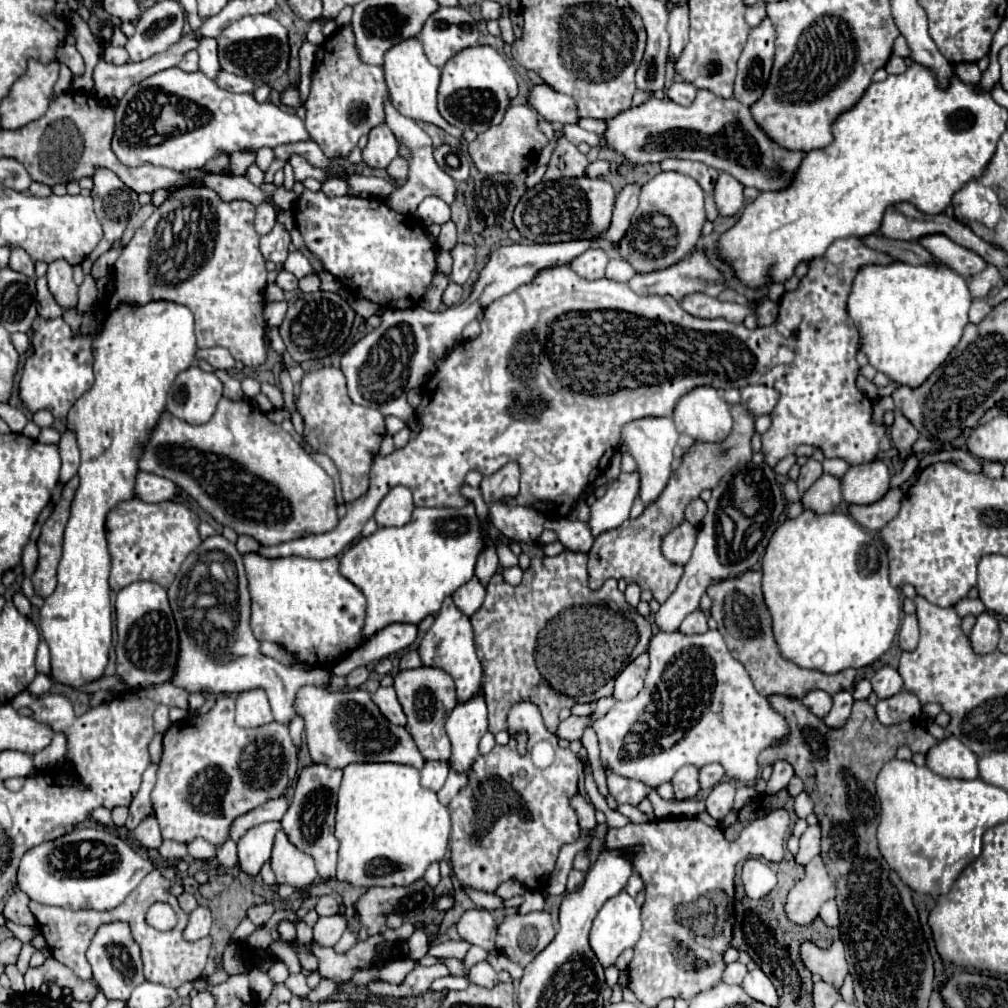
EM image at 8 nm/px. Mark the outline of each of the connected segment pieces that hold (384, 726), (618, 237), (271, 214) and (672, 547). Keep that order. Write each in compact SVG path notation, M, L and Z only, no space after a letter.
M304 687L296 695L296 711L304 717L308 749L314 763L330 769L344 769L350 763L402 763L416 769L424 765L412 735L404 727L388 723L364 689L346 689L334 695L324 687Z
M626 185L616 197L612 225L606 233L606 239L612 243L612 247L616 247L622 241L622 237L626 235L626 231L630 227L632 215L638 205L638 193L640 193L640 185Z
M266 201L260 203L256 207L256 231L260 235L266 235L266 233L272 231L274 223L276 223L276 211L274 211L274 207L270 203L266 203Z
M688 521L672 529L664 541L662 541L662 553L670 563L686 565L692 557L692 549L696 545L696 527L692 527Z

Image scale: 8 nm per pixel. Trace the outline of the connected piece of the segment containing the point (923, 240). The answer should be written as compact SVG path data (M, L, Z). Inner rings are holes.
M942 233L920 237L920 245L928 249L938 263L944 263L946 267L954 269L962 277L972 277L986 267L986 261L980 255L954 243Z

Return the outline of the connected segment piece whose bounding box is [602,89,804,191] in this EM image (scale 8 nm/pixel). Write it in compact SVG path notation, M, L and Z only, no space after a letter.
M700 89L694 103L688 107L670 99L652 97L636 107L620 111L616 117L606 121L602 139L608 149L624 155L632 165L660 163L668 157L692 159L718 171L726 171L742 185L756 187L760 191L778 191L788 187L800 159L804 157L800 151L786 151L770 141L752 119L746 105L740 105L736 99L716 97L706 89Z

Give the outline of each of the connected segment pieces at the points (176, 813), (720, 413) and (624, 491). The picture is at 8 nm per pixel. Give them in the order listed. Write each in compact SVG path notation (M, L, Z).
M218 695L216 705L208 713L186 717L164 733L164 753L158 763L158 781L152 791L154 815L160 823L162 839L190 843L196 837L202 837L212 845L222 845L230 839L234 819L286 793L298 773L296 757L298 749L294 747L286 725L272 721L260 729L242 729L234 723L232 697Z
M712 387L694 389L686 393L676 409L674 423L678 433L686 433L696 441L704 443L722 443L732 431L730 405L718 397L718 391Z
M620 473L620 477L608 485L606 495L590 507L590 519L586 521L594 537L598 537L604 531L616 529L618 525L622 525L622 521L628 519L638 489L638 473Z

